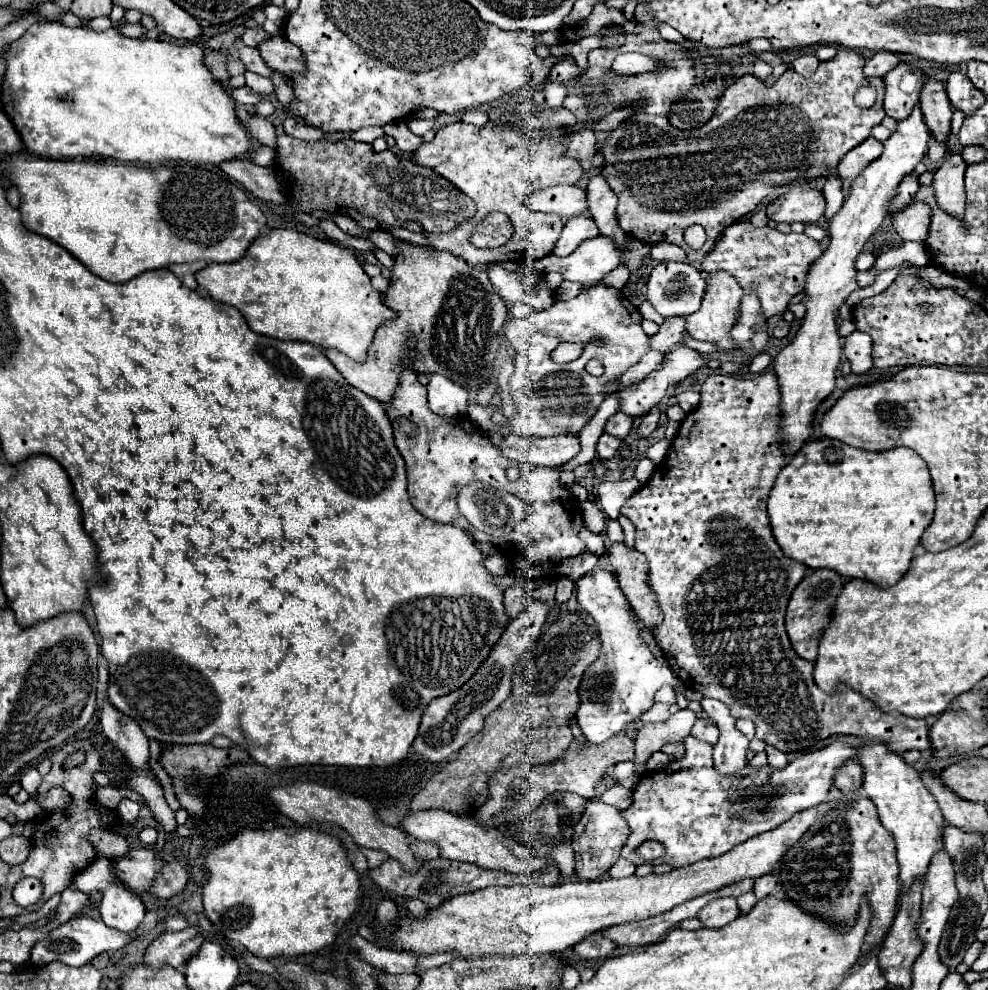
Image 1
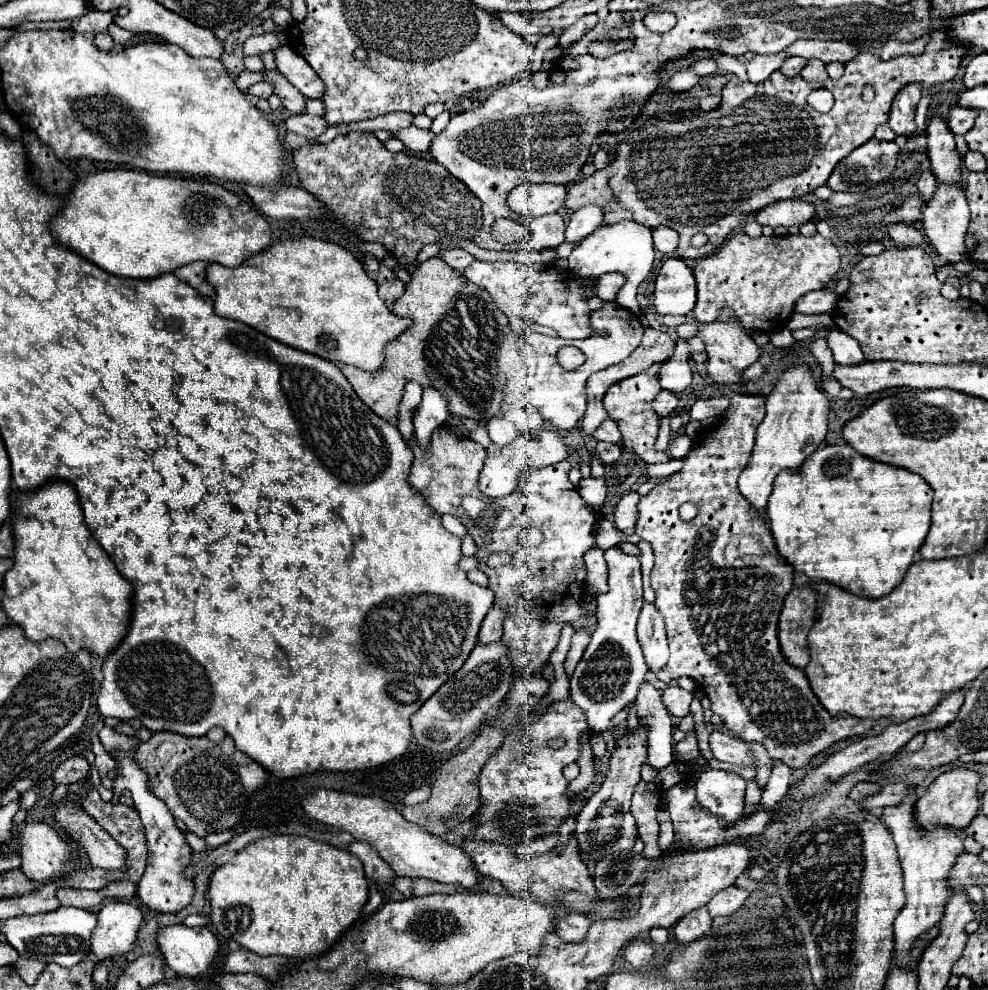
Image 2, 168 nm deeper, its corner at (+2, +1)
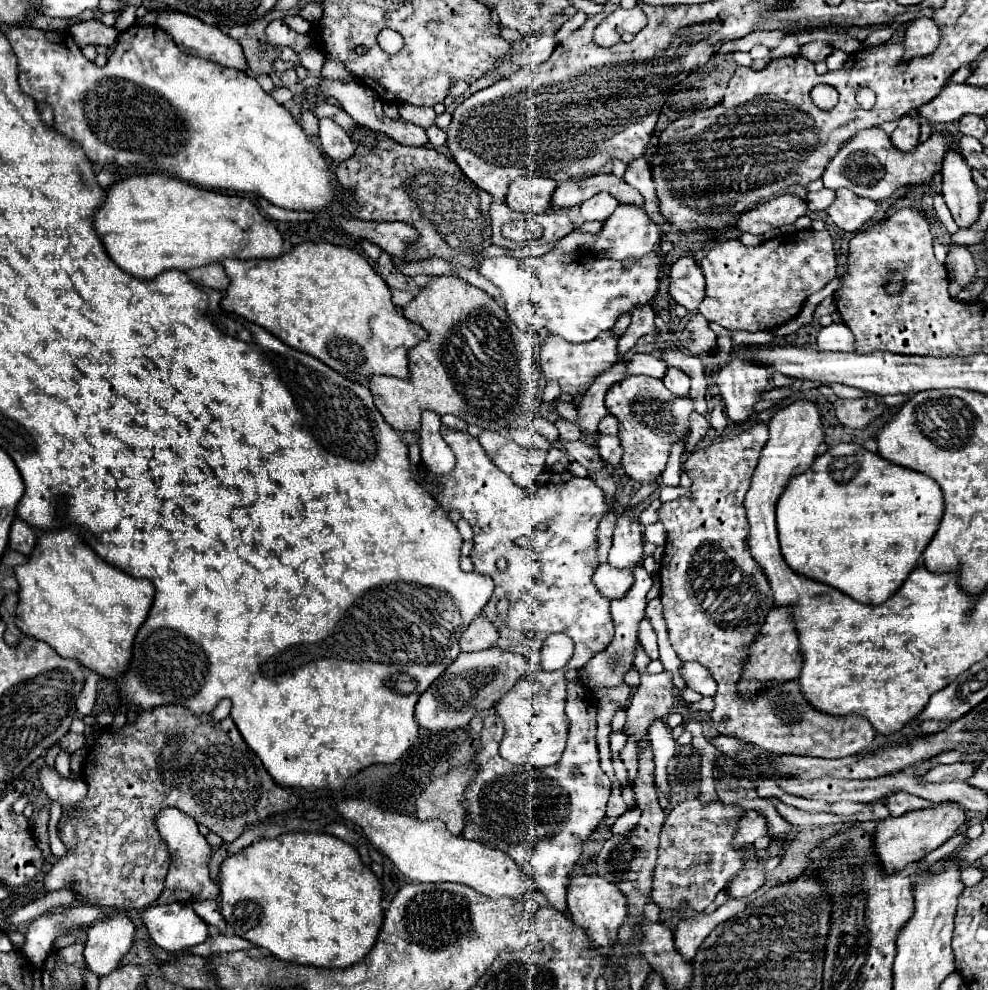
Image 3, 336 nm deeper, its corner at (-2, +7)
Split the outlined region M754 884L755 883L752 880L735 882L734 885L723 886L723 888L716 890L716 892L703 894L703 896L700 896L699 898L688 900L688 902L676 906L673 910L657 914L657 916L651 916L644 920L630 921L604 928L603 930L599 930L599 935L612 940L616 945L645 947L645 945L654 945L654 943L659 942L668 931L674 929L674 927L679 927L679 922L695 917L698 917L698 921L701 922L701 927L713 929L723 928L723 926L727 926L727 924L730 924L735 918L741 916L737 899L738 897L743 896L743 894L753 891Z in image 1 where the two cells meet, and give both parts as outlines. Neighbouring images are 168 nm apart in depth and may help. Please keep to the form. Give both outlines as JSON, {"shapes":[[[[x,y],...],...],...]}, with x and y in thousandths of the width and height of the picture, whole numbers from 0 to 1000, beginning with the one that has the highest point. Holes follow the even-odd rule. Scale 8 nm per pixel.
{"shapes":[[[[752,889],[752,891],[744,891],[743,894],[732,895],[732,897],[729,897],[729,899],[725,899],[725,901],[712,903],[712,905],[709,905],[707,907],[696,909],[696,911],[692,911],[692,913],[684,915],[681,919],[672,921],[670,923],[665,923],[665,925],[659,925],[658,927],[653,927],[652,929],[638,930],[633,931],[631,933],[611,937],[610,939],[606,939],[606,944],[609,944],[609,946],[613,946],[616,949],[619,949],[619,952],[622,952],[623,955],[628,956],[633,955],[653,957],[653,955],[656,954],[662,955],[662,953],[667,952],[667,949],[669,949],[669,947],[671,947],[676,940],[682,938],[682,936],[687,936],[687,931],[705,926],[706,920],[711,916],[713,916],[713,914],[717,914],[718,911],[725,910],[731,907],[747,908],[747,906],[752,905],[752,903],[756,903],[756,901],[762,900],[763,893],[764,892],[761,889]]],[[[731,907],[713,914],[705,923],[710,936],[732,937],[749,924],[746,908]]]]}

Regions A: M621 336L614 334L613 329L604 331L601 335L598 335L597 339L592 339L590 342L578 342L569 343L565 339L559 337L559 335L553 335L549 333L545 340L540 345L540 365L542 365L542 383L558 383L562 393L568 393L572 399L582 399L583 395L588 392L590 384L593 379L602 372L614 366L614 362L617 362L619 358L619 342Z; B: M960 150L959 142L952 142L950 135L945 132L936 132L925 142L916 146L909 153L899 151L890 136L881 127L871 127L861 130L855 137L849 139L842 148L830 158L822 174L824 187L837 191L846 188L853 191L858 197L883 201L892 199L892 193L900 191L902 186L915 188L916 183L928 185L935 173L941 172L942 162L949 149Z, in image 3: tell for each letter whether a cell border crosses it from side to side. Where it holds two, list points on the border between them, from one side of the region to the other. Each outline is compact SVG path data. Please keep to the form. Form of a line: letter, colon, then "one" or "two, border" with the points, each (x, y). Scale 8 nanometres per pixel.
A: one
B: one

